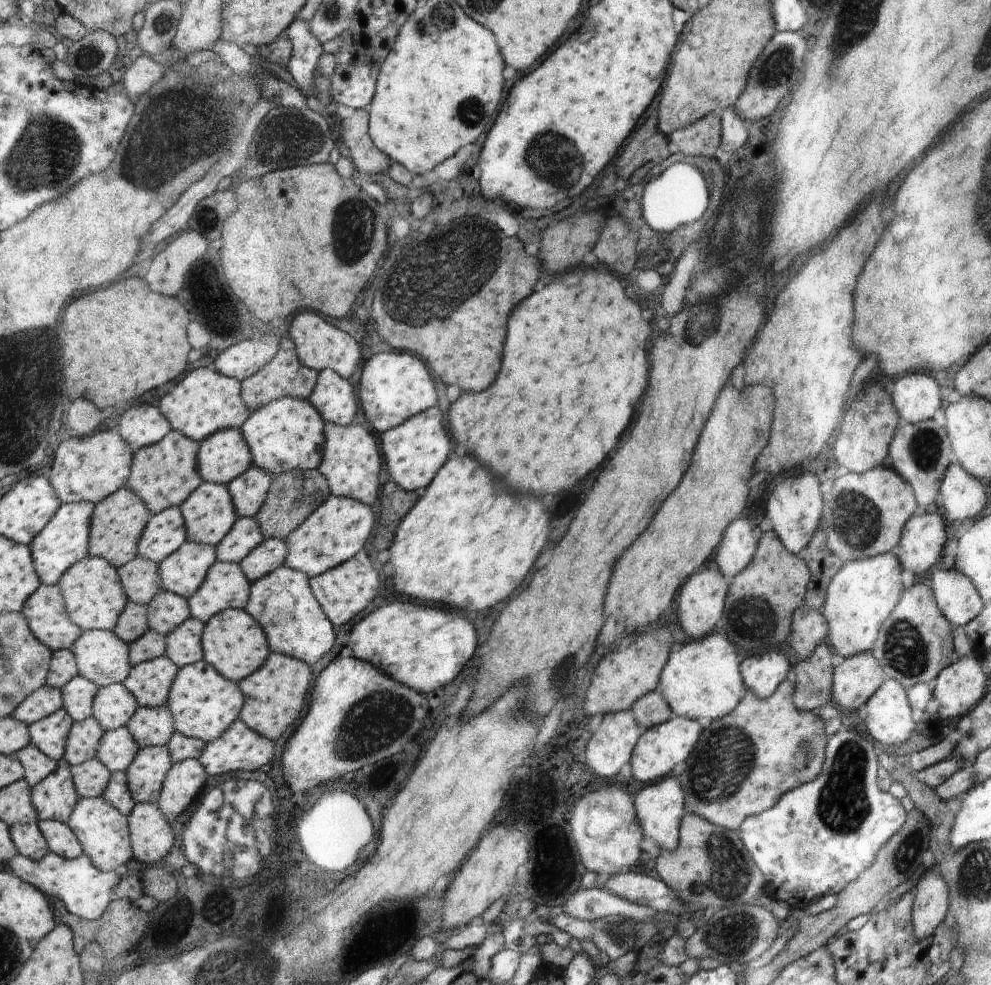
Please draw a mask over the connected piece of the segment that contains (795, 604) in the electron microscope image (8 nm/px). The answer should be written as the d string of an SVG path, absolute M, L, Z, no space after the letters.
M770 530L762 546L758 546L758 558L753 558L748 570L734 578L734 590L730 590L730 602L726 602L726 618L720 632L734 638L734 646L756 655L780 648L790 632L792 612L805 605L810 580L807 562L790 553L778 534Z

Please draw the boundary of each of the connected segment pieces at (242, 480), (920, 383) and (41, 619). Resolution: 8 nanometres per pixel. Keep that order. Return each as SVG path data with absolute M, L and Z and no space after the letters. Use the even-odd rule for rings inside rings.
M251 465L241 477L227 485L230 495L233 496L237 517L257 517L269 497L274 479L269 471Z
M906 374L904 378L900 378L894 384L894 402L898 402L898 410L902 410L902 416L899 416L901 424L908 423L914 424L928 420L936 414L936 410L942 406L940 402L940 392L938 392L938 384L932 376L926 374Z
M42 584L23 612L37 638L55 652L74 649L85 633L72 619L61 585Z

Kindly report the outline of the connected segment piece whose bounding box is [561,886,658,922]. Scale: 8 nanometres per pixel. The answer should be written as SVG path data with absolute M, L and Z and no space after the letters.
M600 886L591 889L578 889L561 910L572 918L594 921L607 916L628 916L635 922L651 922L658 912L646 905L637 905L610 894Z

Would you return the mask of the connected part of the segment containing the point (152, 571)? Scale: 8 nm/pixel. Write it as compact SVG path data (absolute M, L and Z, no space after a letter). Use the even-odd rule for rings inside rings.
M139 555L121 569L121 578L131 601L150 605L162 590L161 564Z

